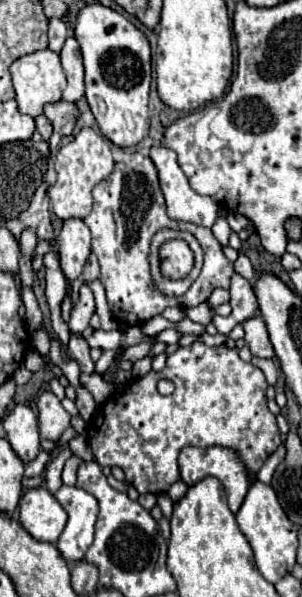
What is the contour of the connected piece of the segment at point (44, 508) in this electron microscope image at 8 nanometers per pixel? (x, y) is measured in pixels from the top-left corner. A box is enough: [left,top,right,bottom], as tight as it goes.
[20,487,66,543]

